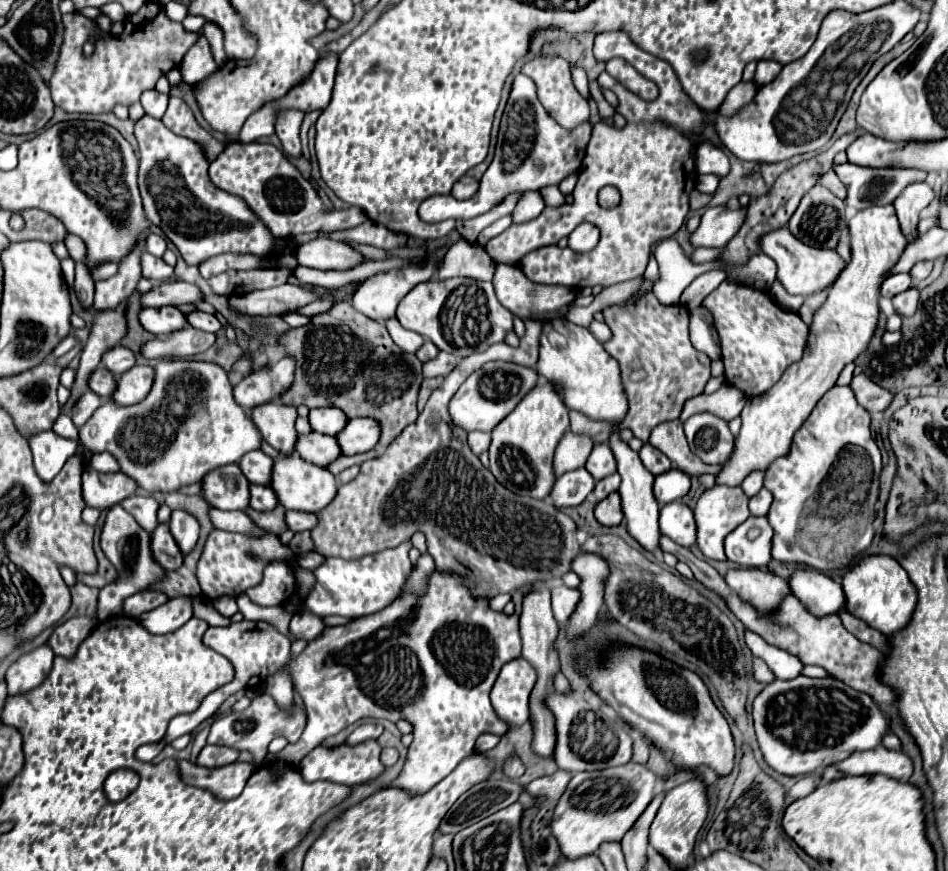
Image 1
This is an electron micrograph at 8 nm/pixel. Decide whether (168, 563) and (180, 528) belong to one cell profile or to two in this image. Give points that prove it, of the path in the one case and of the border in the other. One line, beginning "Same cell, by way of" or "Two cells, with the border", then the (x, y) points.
Two cells, with the border (168, 524), (170, 527), (171, 535), (173, 535), (173, 537), (175, 538), (175, 541), (177, 542), (179, 549), (184, 553), (184, 556)

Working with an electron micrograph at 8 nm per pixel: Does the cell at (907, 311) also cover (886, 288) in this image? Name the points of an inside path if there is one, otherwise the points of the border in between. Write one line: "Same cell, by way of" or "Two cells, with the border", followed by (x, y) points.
Two cells, with the border (891, 299), (895, 298), (895, 295), (903, 293), (903, 291), (908, 291), (909, 289), (912, 289), (915, 285)

